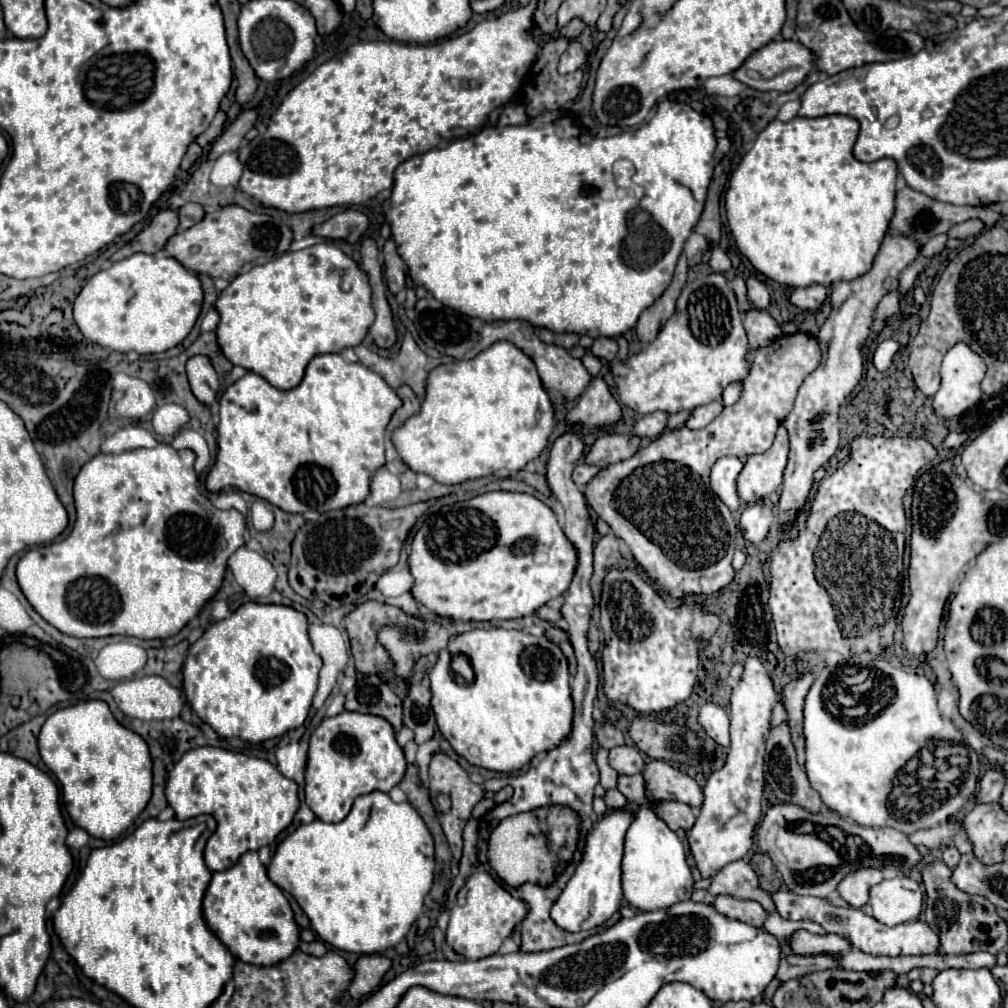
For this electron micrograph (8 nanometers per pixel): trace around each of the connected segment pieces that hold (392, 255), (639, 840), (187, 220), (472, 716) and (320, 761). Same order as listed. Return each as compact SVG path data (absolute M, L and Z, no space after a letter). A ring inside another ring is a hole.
M386 239L384 247L382 247L382 255L384 255L386 285L392 293L398 293L400 289L404 289L404 261L396 253L396 245L392 239Z
M638 807L634 813L634 819L626 831L624 837L624 857L622 857L622 893L624 899L640 911L658 911L658 909L668 909L674 903L680 901L688 901L692 895L692 873L690 867L686 863L686 853L684 847L680 843L680 839L676 837L676 833L648 807Z
M186 203L176 213L178 213L178 219L180 219L178 231L186 231L188 227L192 227L194 223L198 223L204 217L204 209L198 203Z
M492 627L472 629L468 633L454 635L452 641L448 641L448 653L450 661L446 661L446 649L442 649L438 653L436 665L430 671L432 709L440 733L448 739L452 749L468 763L500 773L510 773L526 765L534 755L548 751L568 739L568 733L572 729L574 705L568 685L568 663L556 643L524 631ZM460 655L468 659L474 673L458 673L452 669L454 657Z
M344 711L336 717L326 717L310 735L304 801L318 819L322 819L326 823L338 823L348 815L348 811L358 795L372 793L372 791L390 791L394 785L400 783L400 779L404 777L404 771L406 771L406 759L404 759L400 745L396 743L392 725L388 725L388 721L384 721L382 717L376 717L376 715Z

